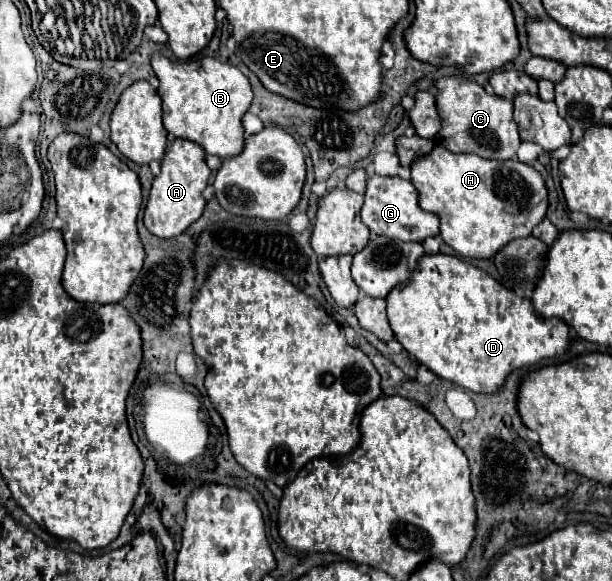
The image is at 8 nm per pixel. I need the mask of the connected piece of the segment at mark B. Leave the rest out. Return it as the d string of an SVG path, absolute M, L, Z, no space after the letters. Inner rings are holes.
M159 53L151 57L151 65L159 79L163 125L171 135L195 141L209 155L217 155L221 159L235 157L243 151L243 115L251 107L253 89L249 79L237 67L221 63L215 57L197 57L187 63L173 63Z

